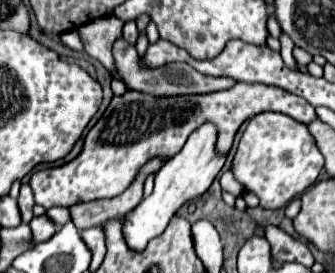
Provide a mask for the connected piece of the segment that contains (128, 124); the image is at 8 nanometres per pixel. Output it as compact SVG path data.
M237 82L229 90L193 94L193 96L153 96L139 90L125 90L123 96L113 96L111 104L99 118L99 122L85 136L83 148L77 158L59 166L37 170L29 186L35 192L35 202L45 210L53 206L73 206L77 202L89 202L99 198L113 198L129 188L137 178L139 170L153 158L175 156L191 132L201 124L213 122L217 126L217 154L227 154L233 136L239 126L259 112L281 112L303 124L317 120L315 106L305 98L267 84Z

